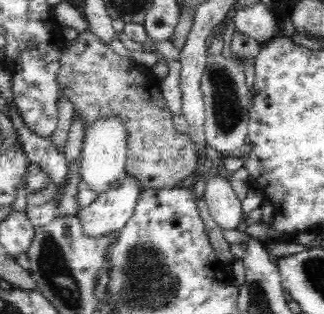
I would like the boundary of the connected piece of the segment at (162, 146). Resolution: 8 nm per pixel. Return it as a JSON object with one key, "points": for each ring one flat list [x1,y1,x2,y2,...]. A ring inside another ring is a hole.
{"points":[[89,28,78,32,77,37,67,45,64,44,61,52,61,68,57,72,58,81,57,100,64,98,71,102,73,107,72,122,82,120,84,132,86,128,98,119,106,119,106,116,114,116,120,119,120,123,126,129,126,164,125,174,128,174,140,182,142,188,165,188,175,190,175,183,188,174,194,172,198,163,198,155,194,149,194,143,187,134,182,134,175,129,173,112,167,108,167,102,162,96,160,85,157,83,153,72,142,64,132,61,130,58,118,55,110,45,103,41,98,34]]}

